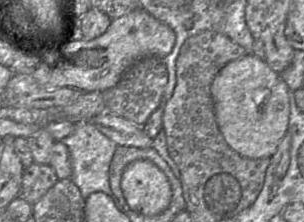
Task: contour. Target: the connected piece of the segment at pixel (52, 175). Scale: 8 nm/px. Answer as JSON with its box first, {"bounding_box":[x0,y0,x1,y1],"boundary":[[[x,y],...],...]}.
{"bounding_box":[19,162,58,205],"boundary":[[[33,162],[24,168],[19,196],[34,205],[57,181],[58,177],[50,165]]]}

